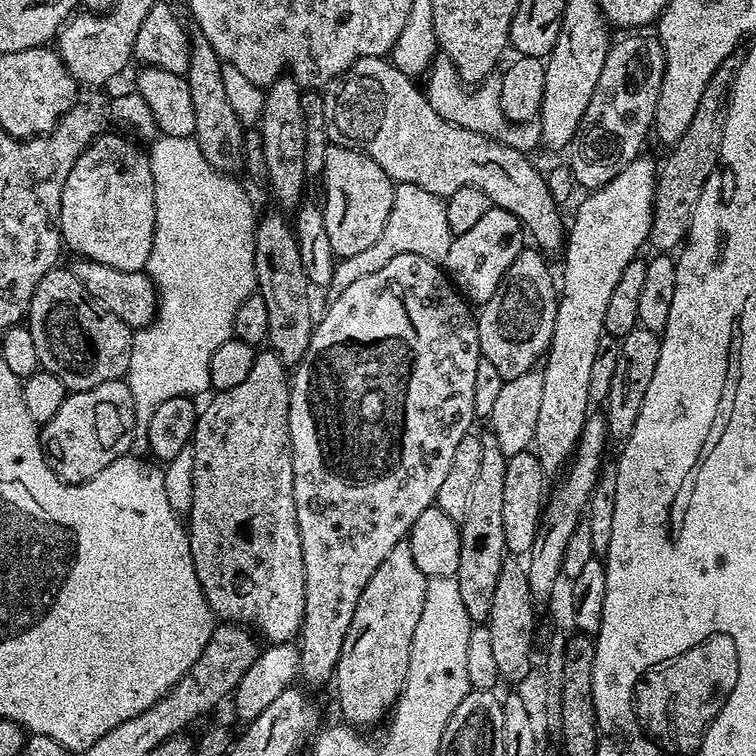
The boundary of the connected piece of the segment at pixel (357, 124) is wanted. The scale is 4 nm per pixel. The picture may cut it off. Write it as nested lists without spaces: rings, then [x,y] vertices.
[[[371,56],[356,60],[342,75],[326,85],[322,95],[326,136],[333,145],[365,152],[374,158],[374,162],[378,162],[378,166],[382,166],[382,170],[386,170],[388,177],[396,184],[417,184],[422,186],[422,190],[430,190],[430,194],[447,198],[462,186],[474,186],[488,195],[489,205],[513,212],[524,225],[525,233],[536,239],[533,240],[535,247],[541,252],[559,253],[565,247],[566,220],[560,217],[560,208],[552,197],[551,186],[527,160],[529,157],[518,149],[464,129],[436,114],[421,85],[413,77],[402,74],[402,70],[392,65],[391,59]]]

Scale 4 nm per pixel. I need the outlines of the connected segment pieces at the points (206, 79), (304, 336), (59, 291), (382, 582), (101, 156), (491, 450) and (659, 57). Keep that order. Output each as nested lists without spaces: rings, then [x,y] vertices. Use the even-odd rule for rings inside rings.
[[[193,27],[190,32],[190,66],[186,73],[186,79],[190,86],[190,99],[194,105],[194,130],[192,136],[198,142],[198,150],[202,150],[202,158],[206,158],[206,162],[210,162],[210,166],[214,166],[214,170],[236,174],[244,167],[244,159],[242,158],[242,142],[244,141],[245,126],[240,120],[234,109],[230,106],[230,101],[226,98],[226,89],[223,86],[223,63],[220,55],[214,50],[214,46],[210,46],[210,42],[206,42],[206,38],[202,34],[202,30]]]
[[[268,212],[265,216],[263,213],[256,225],[254,274],[258,293],[266,302],[267,347],[284,365],[295,366],[310,346],[314,316],[312,320],[312,300],[308,297],[310,285],[302,266],[302,254],[298,254],[296,233],[292,231],[289,217],[276,212]]]
[[[67,267],[51,268],[38,282],[28,307],[26,327],[38,349],[41,369],[54,374],[72,392],[127,377],[133,329],[90,298],[82,282]]]
[[[402,542],[382,558],[382,566],[374,570],[374,578],[366,582],[366,590],[358,598],[354,619],[346,630],[342,654],[336,663],[336,696],[345,721],[357,730],[368,730],[371,724],[391,713],[402,694],[410,670],[410,650],[418,618],[422,618],[422,602],[426,602],[429,577],[418,570],[410,554],[410,546]]]
[[[101,134],[74,162],[70,178],[62,190],[60,235],[63,243],[77,257],[114,266],[114,270],[143,272],[147,269],[156,229],[156,203],[154,202],[154,174],[150,170],[145,149],[137,146],[123,134]]]
[[[491,434],[480,436],[482,442],[482,463],[470,493],[470,510],[466,510],[466,518],[459,521],[460,541],[462,554],[458,558],[458,570],[455,578],[458,590],[462,593],[462,603],[466,605],[466,614],[470,614],[473,625],[480,626],[485,623],[490,614],[490,606],[494,603],[494,589],[498,586],[498,574],[502,570],[506,559],[506,530],[502,527],[502,493],[506,483],[506,462],[508,457],[496,445],[496,439]]]
[[[628,34],[625,40],[617,39],[606,54],[602,78],[594,86],[590,106],[582,114],[582,122],[572,139],[572,176],[584,190],[606,186],[630,162],[641,155],[644,139],[650,136],[656,123],[658,94],[664,77],[664,48],[655,35]]]

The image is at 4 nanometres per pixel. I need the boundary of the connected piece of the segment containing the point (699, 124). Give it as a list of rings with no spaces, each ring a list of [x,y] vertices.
[[[733,54],[730,58],[726,58],[726,62],[722,62],[722,66],[718,68],[710,78],[710,82],[706,84],[706,90],[702,92],[702,99],[698,102],[698,110],[694,113],[694,119],[690,122],[690,130],[686,130],[686,134],[682,134],[682,138],[671,149],[672,152],[668,156],[668,161],[665,164],[661,163],[658,168],[658,175],[656,177],[656,198],[654,200],[654,206],[652,207],[652,229],[648,235],[651,247],[656,247],[661,253],[668,254],[673,250],[671,248],[679,249],[681,245],[687,241],[688,231],[692,225],[692,219],[694,218],[694,206],[698,206],[698,198],[702,198],[702,190],[706,186],[706,182],[710,178],[710,174],[720,164],[720,155],[722,154],[722,134],[726,130],[726,114],[728,113],[728,100],[732,96],[732,84],[736,80],[736,72],[740,68],[741,57]]]

